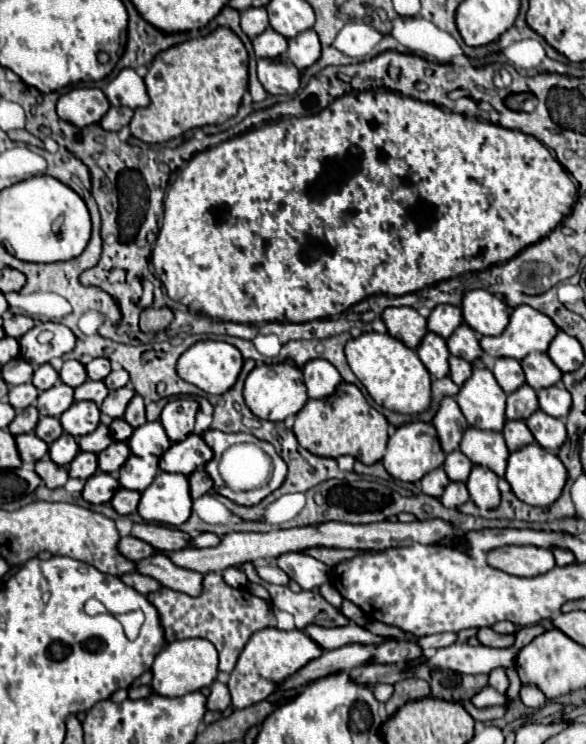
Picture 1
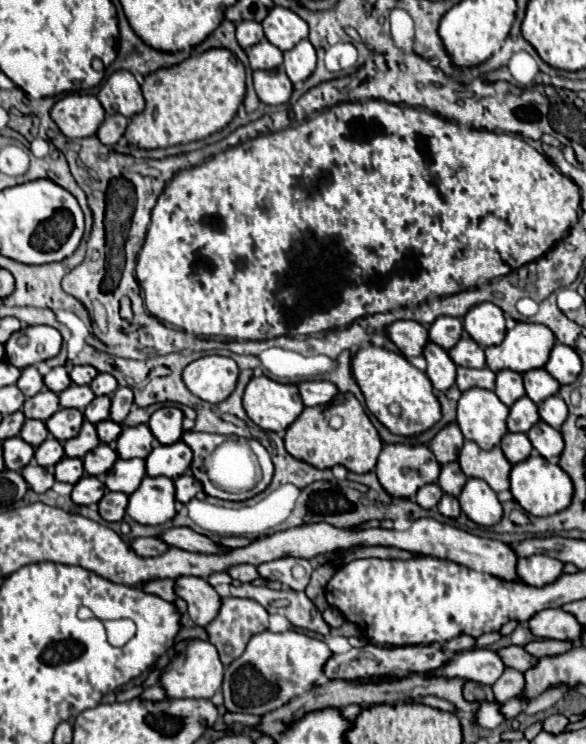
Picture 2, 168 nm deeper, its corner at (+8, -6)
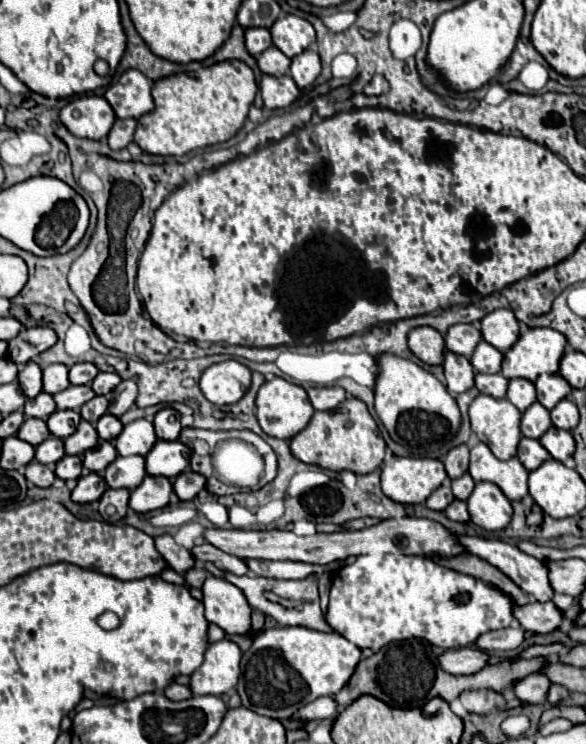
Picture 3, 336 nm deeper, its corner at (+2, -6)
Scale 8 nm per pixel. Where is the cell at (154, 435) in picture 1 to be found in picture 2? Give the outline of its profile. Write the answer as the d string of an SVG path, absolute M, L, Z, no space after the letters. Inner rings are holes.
M146 424L124 428L116 440L116 452L120 458L146 458L154 446L154 436Z

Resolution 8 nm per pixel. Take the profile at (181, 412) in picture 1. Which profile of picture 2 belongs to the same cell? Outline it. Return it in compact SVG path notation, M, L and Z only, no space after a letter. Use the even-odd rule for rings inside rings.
M164 406L150 416L148 426L160 444L174 444L182 438L182 432L184 432L182 418L184 416L176 406Z

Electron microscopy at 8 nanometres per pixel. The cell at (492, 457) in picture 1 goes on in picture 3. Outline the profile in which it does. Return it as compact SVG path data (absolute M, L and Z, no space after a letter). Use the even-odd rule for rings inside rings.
M476 444L470 450L470 476L474 482L496 484L510 500L520 500L528 494L528 470L514 456L510 460L498 460L486 444Z

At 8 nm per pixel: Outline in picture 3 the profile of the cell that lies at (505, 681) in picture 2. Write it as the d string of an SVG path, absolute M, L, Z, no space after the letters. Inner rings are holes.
M530 674L514 682L514 694L518 700L528 702L528 704L542 704L546 702L546 692L548 692L550 682L542 674Z

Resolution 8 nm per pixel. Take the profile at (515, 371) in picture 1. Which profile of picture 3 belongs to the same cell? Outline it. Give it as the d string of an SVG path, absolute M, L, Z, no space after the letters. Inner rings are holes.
M512 378L508 382L508 394L506 398L520 410L524 412L528 406L532 406L536 402L536 388L530 380L524 378Z

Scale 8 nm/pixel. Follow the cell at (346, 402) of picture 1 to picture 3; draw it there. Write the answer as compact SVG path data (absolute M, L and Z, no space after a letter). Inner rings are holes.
M346 398L344 412L314 412L308 426L290 440L290 450L298 460L324 470L352 470L354 474L370 474L380 468L386 454L386 442L380 436L380 430L366 404L358 398Z

